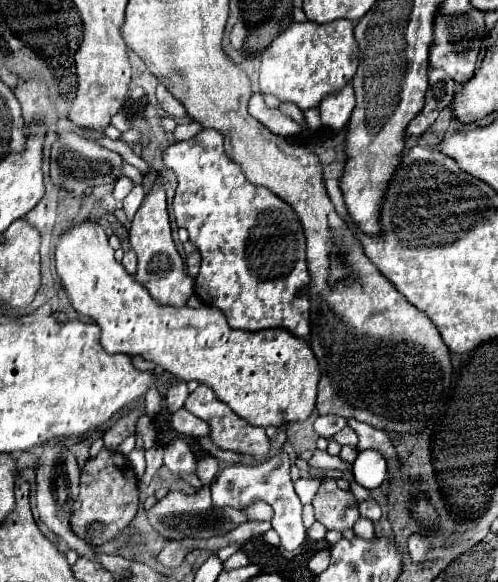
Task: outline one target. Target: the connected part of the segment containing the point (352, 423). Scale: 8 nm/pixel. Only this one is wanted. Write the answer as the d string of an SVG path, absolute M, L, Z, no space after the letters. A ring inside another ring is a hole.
M350 418L348 420L348 426L354 428L356 434L358 434L358 450L366 450L366 448L378 450L388 460L388 470L392 474L400 472L400 464L398 464L398 458L396 458L396 450L394 450L392 442L388 440L388 436L386 436L384 430L378 430L374 426L370 426L370 424L358 422L356 418Z

